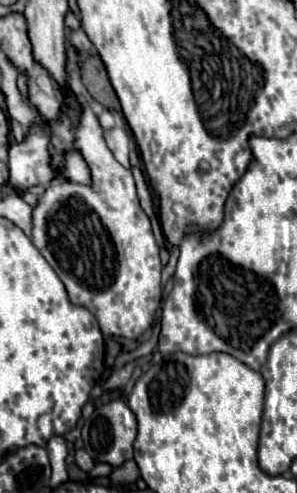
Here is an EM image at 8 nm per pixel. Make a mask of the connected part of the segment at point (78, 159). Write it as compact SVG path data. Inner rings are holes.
M67 153L63 175L75 183L89 183L89 169L79 153Z

